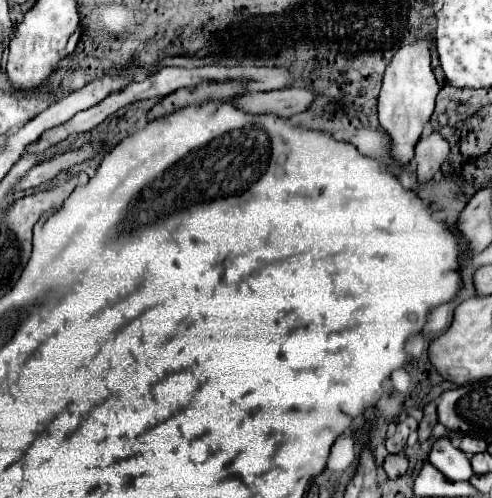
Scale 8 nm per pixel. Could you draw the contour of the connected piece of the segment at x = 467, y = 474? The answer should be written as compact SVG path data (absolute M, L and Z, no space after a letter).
M441 437L433 443L429 461L451 481L469 481L473 475L469 455L465 455L463 451L453 447L447 437Z

